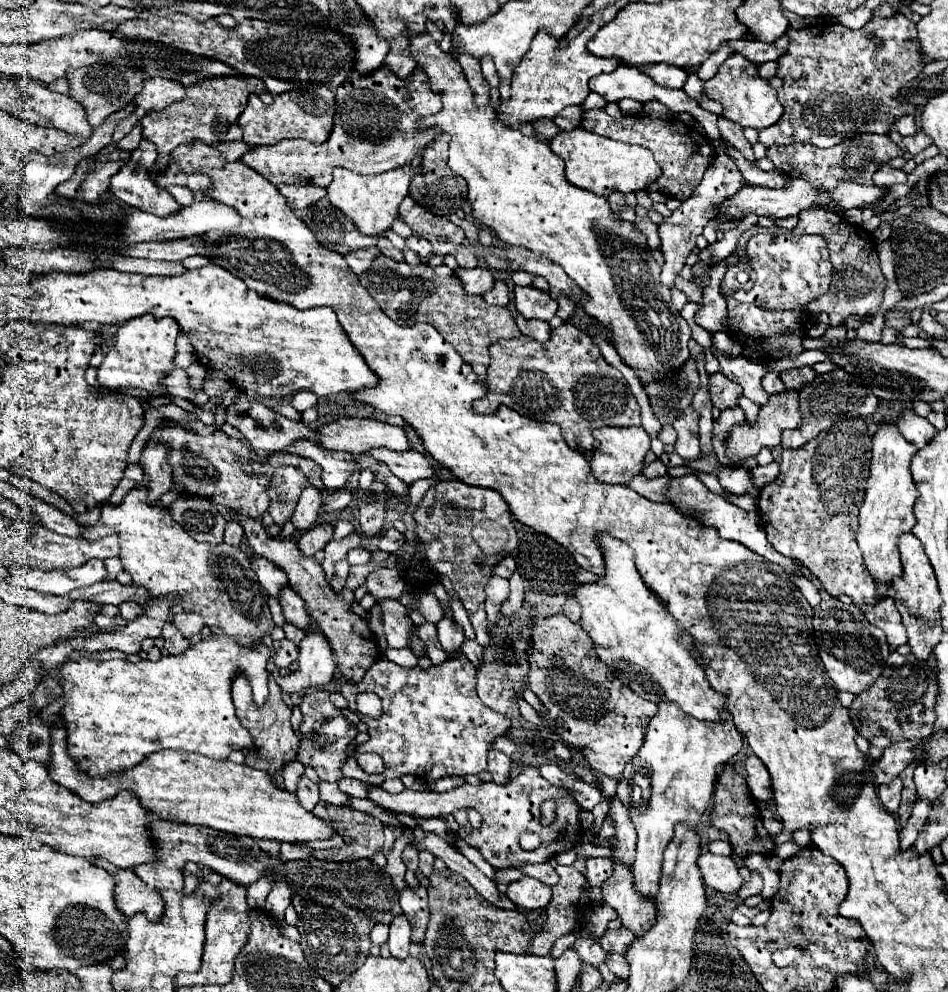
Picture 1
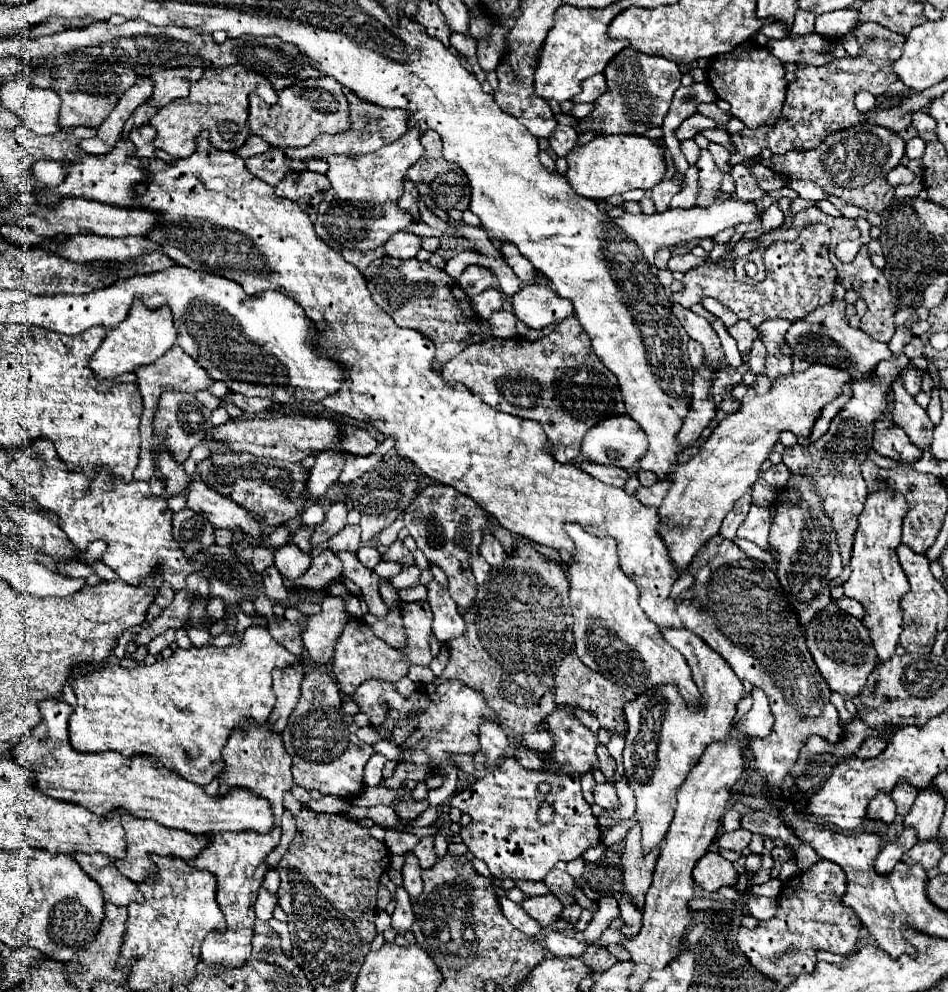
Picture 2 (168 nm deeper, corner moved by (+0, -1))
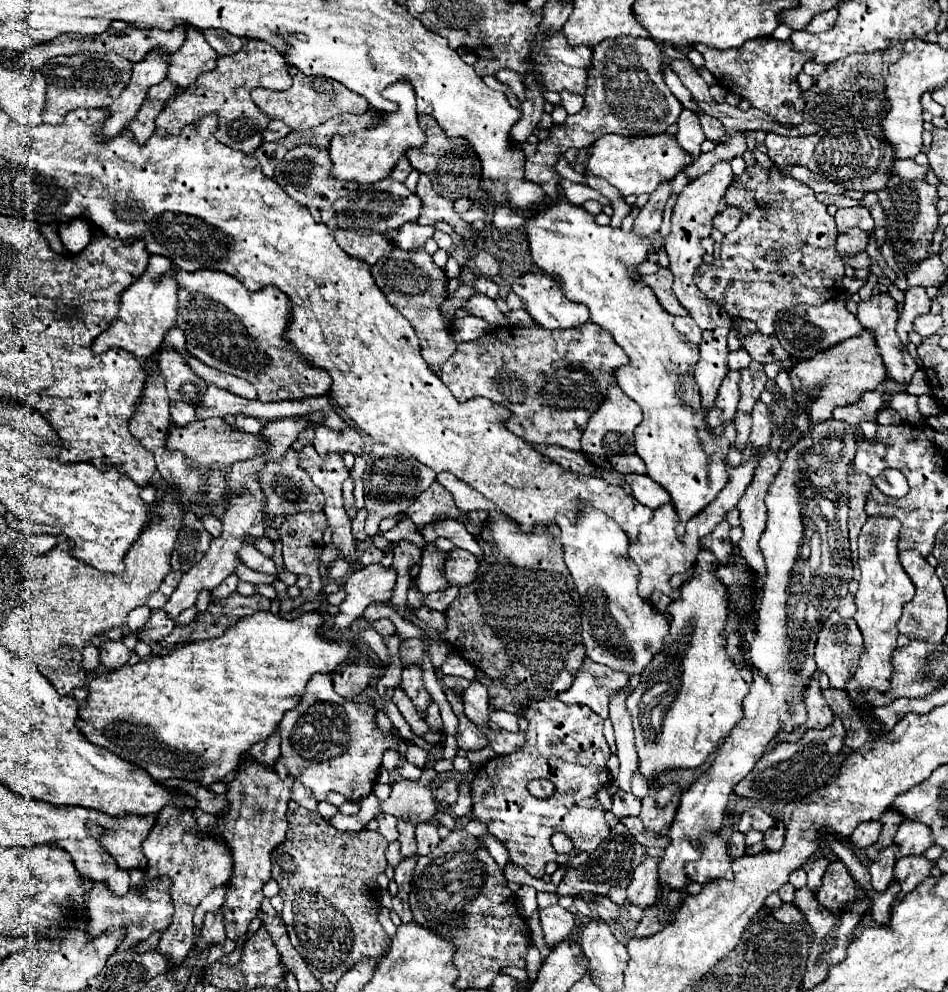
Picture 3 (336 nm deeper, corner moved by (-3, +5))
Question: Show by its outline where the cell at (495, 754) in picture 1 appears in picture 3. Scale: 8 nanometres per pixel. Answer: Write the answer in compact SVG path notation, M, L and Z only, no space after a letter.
M472 681L468 689L462 693L464 701L464 713L466 717L484 733L490 729L488 727L488 691L482 683Z

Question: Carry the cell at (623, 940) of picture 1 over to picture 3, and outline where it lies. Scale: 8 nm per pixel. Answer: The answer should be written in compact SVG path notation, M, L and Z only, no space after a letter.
M646 857L646 861L636 869L626 893L630 903L640 905L642 909L650 907L658 895L658 865L656 857Z

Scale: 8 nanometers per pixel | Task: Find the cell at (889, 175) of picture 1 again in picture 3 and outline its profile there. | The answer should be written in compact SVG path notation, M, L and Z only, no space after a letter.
M900 159L894 163L892 171L904 179L924 179L928 173L928 167L916 165L916 161L912 161L912 159Z

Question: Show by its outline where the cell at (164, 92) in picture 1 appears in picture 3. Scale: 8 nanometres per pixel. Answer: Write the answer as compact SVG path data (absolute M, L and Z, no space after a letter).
M186 25L184 31L184 45L172 53L168 69L168 79L172 79L178 87L188 87L198 79L198 75L216 69L218 59L218 53L208 45L200 29Z

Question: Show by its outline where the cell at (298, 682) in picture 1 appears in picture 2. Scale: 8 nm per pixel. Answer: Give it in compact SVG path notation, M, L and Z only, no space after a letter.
M325 597L317 615L303 615L299 609L289 607L285 611L285 619L289 619L291 623L305 625L301 637L307 649L307 657L313 663L321 665L333 657L333 647L351 615L345 611L343 601L339 597Z

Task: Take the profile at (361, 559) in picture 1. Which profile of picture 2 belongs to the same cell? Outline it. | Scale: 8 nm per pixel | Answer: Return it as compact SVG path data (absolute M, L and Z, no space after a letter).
M361 547L361 549L357 551L357 557L359 557L359 561L361 561L365 567L369 567L369 569L373 569L373 567L381 561L381 555L379 555L379 551L377 551L375 547Z

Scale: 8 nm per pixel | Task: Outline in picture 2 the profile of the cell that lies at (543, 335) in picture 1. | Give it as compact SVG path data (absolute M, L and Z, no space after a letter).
M497 311L489 317L489 325L497 337L515 337L517 335L517 319L511 311Z

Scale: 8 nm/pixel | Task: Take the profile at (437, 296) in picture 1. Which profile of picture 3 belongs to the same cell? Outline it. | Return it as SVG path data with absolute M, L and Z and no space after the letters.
M396 247L390 257L380 259L372 267L372 277L376 285L382 289L382 293L388 297L392 307L396 307L414 327L424 361L440 369L444 361L456 351L456 343L450 339L450 331L444 329L444 317L440 313L440 305L446 299L446 283L448 283L444 269L432 261L432 257L424 251L424 247L412 251L402 251Z

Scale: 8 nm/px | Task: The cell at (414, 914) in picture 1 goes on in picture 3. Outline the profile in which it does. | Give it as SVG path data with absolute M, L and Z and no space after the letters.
M398 819L398 841L402 845L402 857L412 857L416 853L416 839L414 839L414 825L406 819Z

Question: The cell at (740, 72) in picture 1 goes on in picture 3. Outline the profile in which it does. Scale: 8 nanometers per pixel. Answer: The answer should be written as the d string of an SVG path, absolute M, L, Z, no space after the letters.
M760 37L744 43L740 49L712 49L708 45L692 45L706 59L706 69L716 77L718 85L732 91L734 95L752 103L752 107L764 111L774 121L784 125L800 125L804 99L798 85L798 75L806 61L814 61L812 53L796 53L788 41L774 37Z

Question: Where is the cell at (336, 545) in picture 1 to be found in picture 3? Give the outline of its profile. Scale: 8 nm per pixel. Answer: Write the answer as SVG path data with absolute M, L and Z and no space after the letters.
M360 509L358 515L352 519L352 533L354 533L356 541L366 541L368 539L368 535L364 533L364 521L366 521L366 513L364 513L364 509Z

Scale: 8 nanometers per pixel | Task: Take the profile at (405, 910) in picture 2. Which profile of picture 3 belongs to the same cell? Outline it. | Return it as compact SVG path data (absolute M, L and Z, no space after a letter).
M410 857L410 859L402 859L400 865L394 869L394 881L398 885L398 895L402 899L408 899L410 893L410 879L412 879L412 871L416 867L416 859L418 857Z

